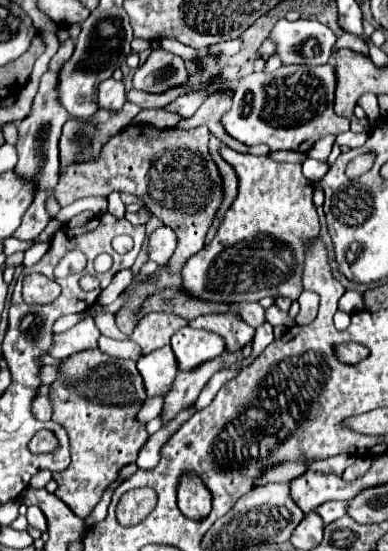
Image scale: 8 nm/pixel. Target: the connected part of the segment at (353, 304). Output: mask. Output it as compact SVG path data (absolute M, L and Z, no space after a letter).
M345 291L345 295L339 299L339 309L353 313L353 311L361 311L363 309L363 295L359 291Z

